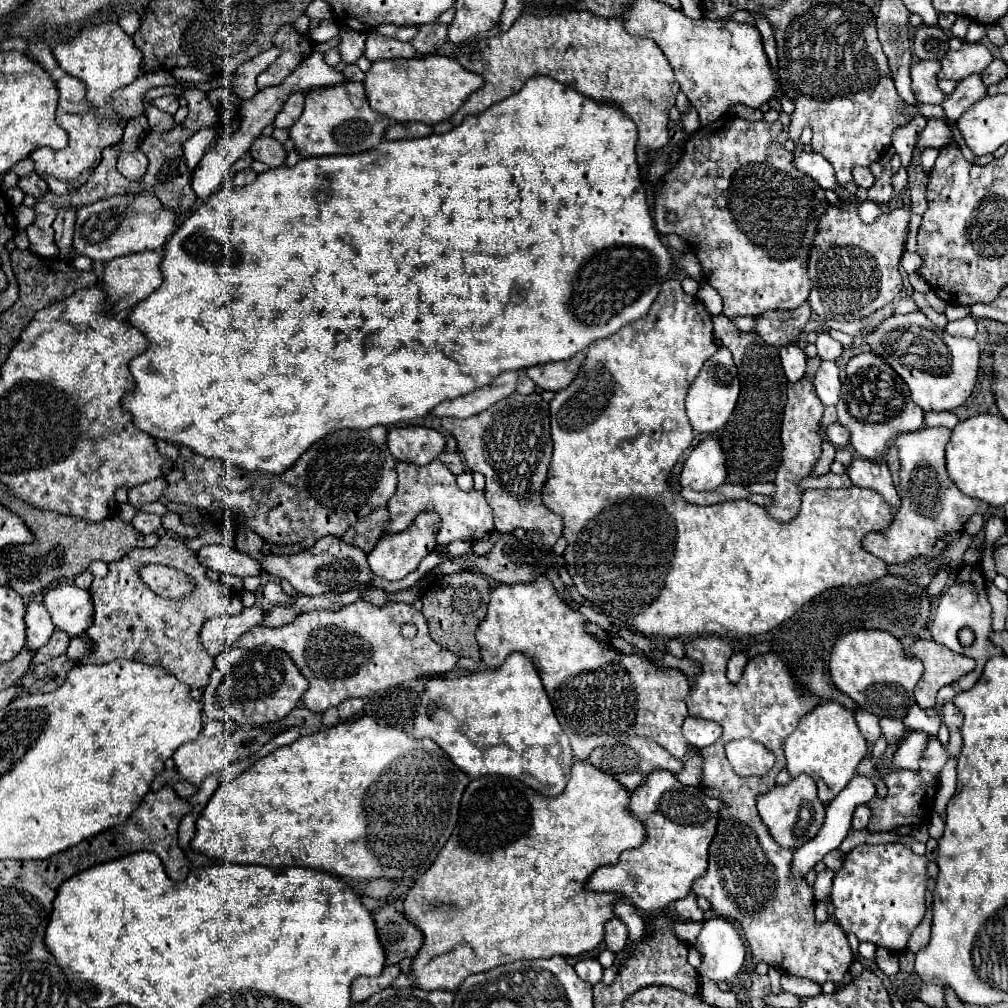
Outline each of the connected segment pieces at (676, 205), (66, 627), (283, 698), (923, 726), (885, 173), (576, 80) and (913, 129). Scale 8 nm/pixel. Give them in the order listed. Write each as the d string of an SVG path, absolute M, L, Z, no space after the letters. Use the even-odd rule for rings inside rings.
M722 116L718 122L708 124L708 126L700 128L698 132L694 132L690 136L690 140L684 144L682 160L678 162L678 166L674 170L670 170L666 174L664 186L654 196L654 206L656 206L654 208L654 222L656 222L658 232L662 232L662 234L678 234L692 248L692 252L698 256L698 260L702 264L706 280L722 296L722 300L724 300L724 312L722 314L728 316L728 318L736 318L736 316L754 316L756 318L756 316L760 316L762 312L768 312L768 310L792 310L792 308L798 308L800 304L804 304L808 300L808 294L810 294L810 288L812 288L810 278L804 276L804 268L806 268L806 262L808 262L808 254L810 254L810 248L812 248L812 240L814 240L818 220L824 214L824 210L828 208L828 200L824 196L824 190L820 186L812 184L812 178L808 178L806 174L798 172L792 166L792 154L778 144L776 136L780 132L782 132L780 122L768 124L764 120L750 122L750 120L744 120L744 118L726 118L726 116ZM668 212L676 212L678 220L674 224L668 222L668 218L666 218Z
M62 584L50 588L42 604L50 612L54 626L66 632L70 638L76 638L90 628L94 606L86 590L80 590L74 584Z
M270 646L256 650L228 648L214 660L210 684L202 694L202 712L210 720L224 720L240 726L264 726L280 722L292 708L296 708L306 688L308 680L286 652Z
M912 706L904 718L904 726L936 736L940 728L940 718L934 710L922 710L920 706Z
M886 148L884 152L882 152L882 158L880 158L880 164L882 164L882 176L876 180L876 184L868 190L868 200L874 200L874 202L878 202L878 204L888 204L888 200L890 200L890 196L892 196L892 172L890 172L890 166L888 166L888 162L890 162L890 154L892 154L892 150L890 148Z
M570 12L564 16L546 16L546 18L520 16L508 32L500 32L492 38L476 38L476 40L468 40L468 42L460 44L458 62L462 66L466 66L470 72L484 76L486 84L480 90L476 90L464 102L464 106L450 118L452 126L458 126L470 114L482 114L492 104L498 104L504 98L516 94L526 84L528 78L544 74L544 76L550 76L574 90L578 90L586 98L592 98L600 104L610 104L610 106L620 108L630 120L634 120L638 126L636 156L638 156L640 166L644 166L648 162L648 152L664 148L670 140L668 114L670 114L670 108L674 106L674 100L678 94L678 82L674 80L672 66L668 64L666 56L662 54L662 50L656 46L654 40L630 36L624 30L624 24L620 18L600 18L590 12Z
M914 116L908 124L904 124L902 128L896 128L894 130L892 148L902 158L902 166L908 166L910 164L912 150L914 150L918 138L920 138L924 126L926 126L926 118L924 116Z

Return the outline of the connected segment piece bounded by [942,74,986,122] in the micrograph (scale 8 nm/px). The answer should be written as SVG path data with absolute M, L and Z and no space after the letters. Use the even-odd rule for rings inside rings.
M978 74L968 76L966 80L960 80L950 96L942 102L944 114L948 120L956 122L964 110L968 110L974 102L978 102L982 96L986 96L986 86L982 84L982 78Z

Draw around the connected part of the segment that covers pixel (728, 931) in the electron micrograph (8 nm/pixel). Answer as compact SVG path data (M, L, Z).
M726 918L706 920L694 948L702 954L700 976L716 982L734 978L746 958L744 940Z

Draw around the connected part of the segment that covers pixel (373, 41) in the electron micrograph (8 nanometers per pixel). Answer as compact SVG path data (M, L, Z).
M376 30L366 34L366 52L364 52L364 56L370 62L384 60L384 58L412 58L414 54L416 54L416 50L410 42L406 44L406 42L384 38Z

